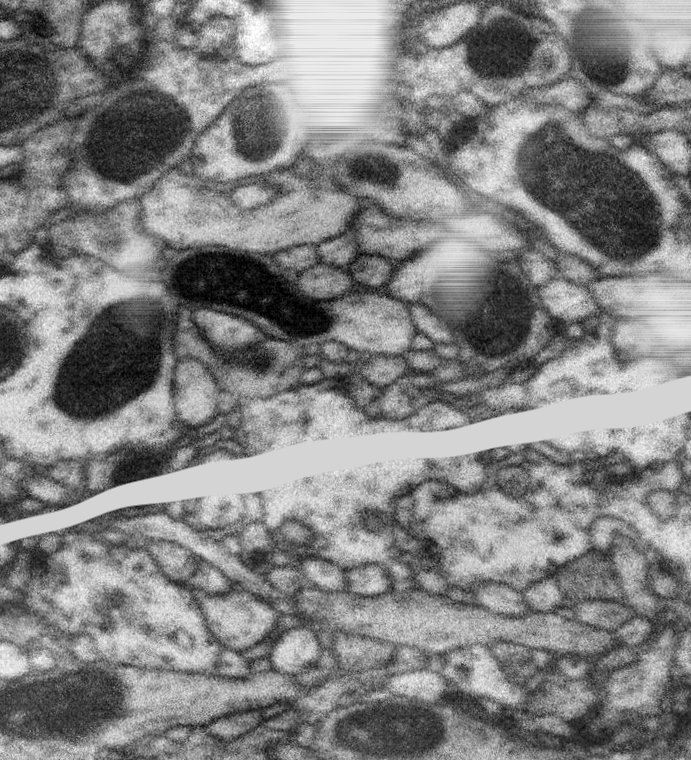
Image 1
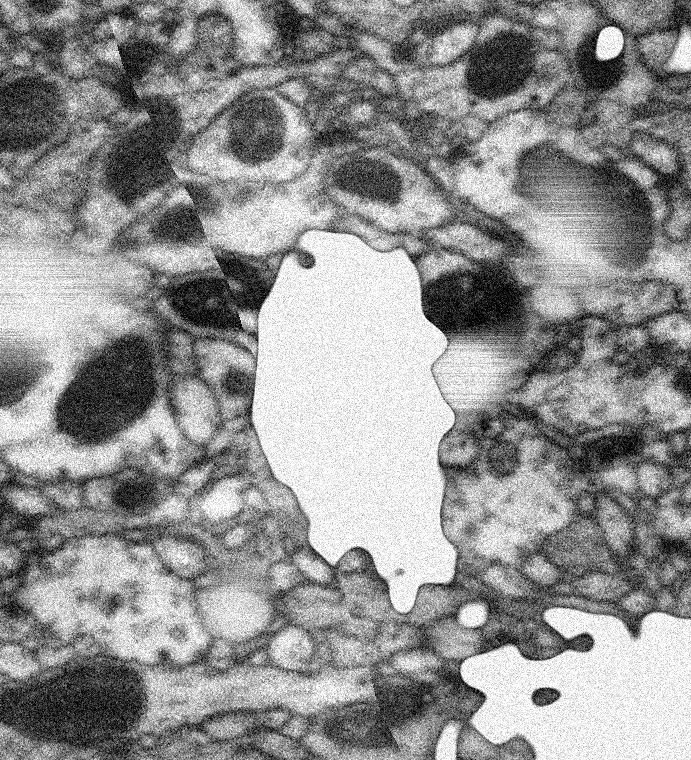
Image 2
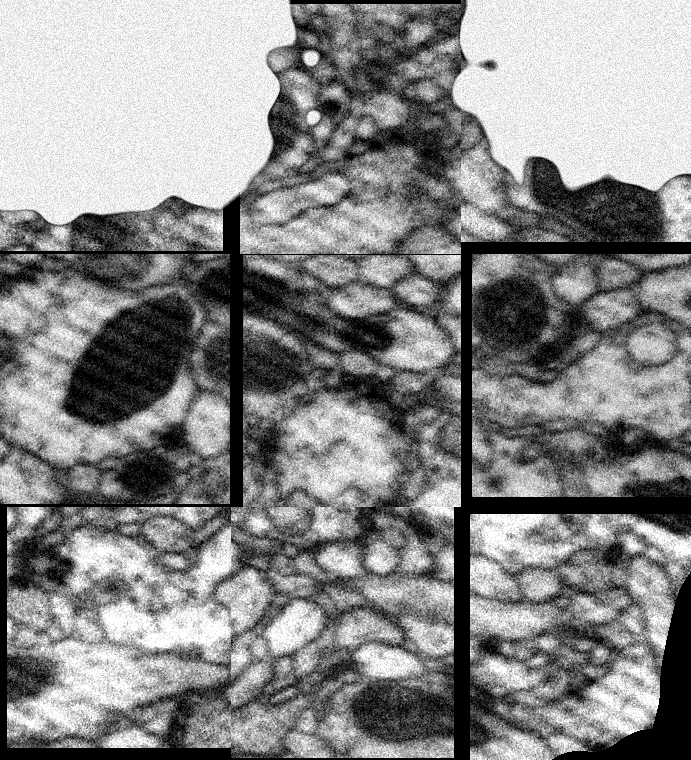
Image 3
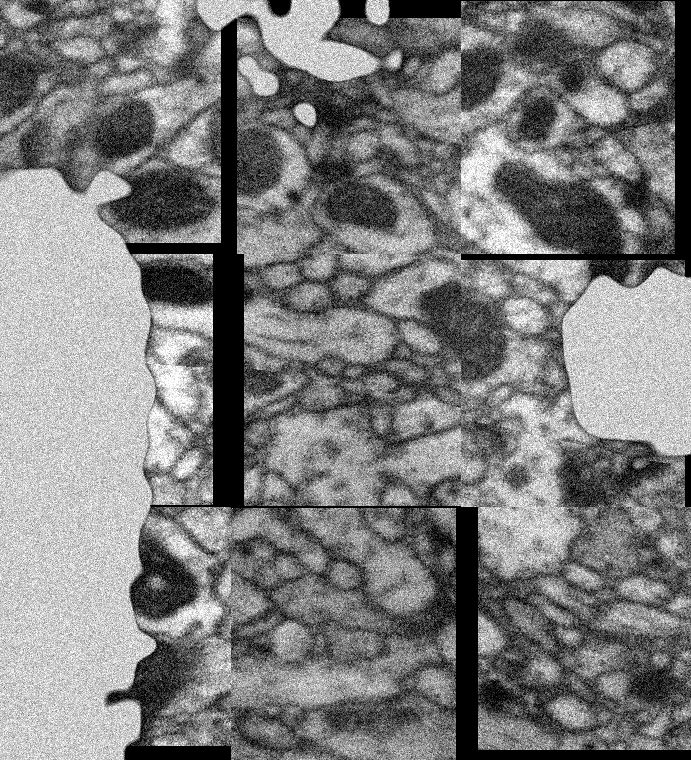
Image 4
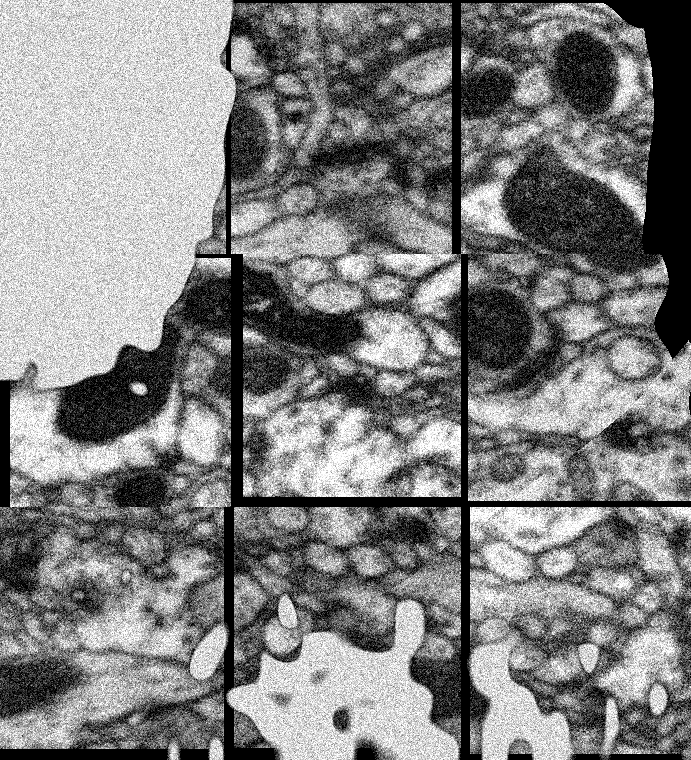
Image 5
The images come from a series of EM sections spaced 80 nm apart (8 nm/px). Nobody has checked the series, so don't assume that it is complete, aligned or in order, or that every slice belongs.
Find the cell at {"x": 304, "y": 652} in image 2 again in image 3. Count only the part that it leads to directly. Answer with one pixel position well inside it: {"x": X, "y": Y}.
{"x": 299, "y": 623}

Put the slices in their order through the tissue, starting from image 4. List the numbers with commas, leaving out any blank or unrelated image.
4, 2, 1, 5, 3

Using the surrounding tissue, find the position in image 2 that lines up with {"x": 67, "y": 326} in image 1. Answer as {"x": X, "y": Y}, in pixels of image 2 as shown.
{"x": 75, "y": 351}

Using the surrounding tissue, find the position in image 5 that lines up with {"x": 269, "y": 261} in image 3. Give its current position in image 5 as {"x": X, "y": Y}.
{"x": 256, "y": 260}

